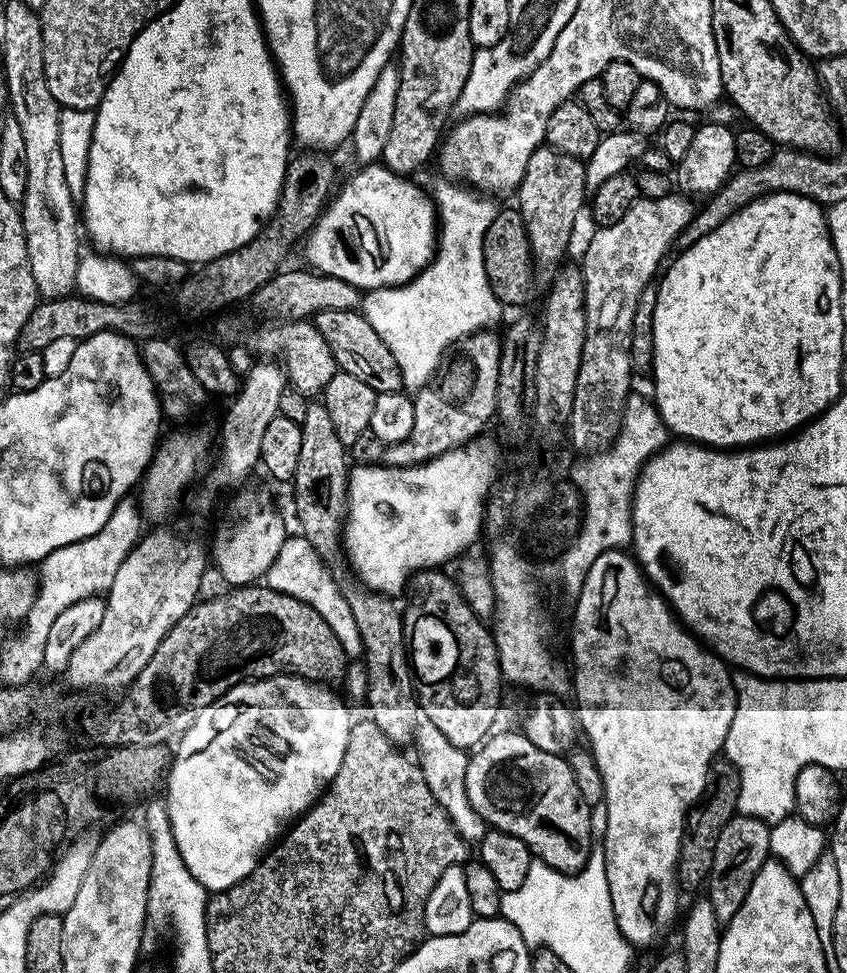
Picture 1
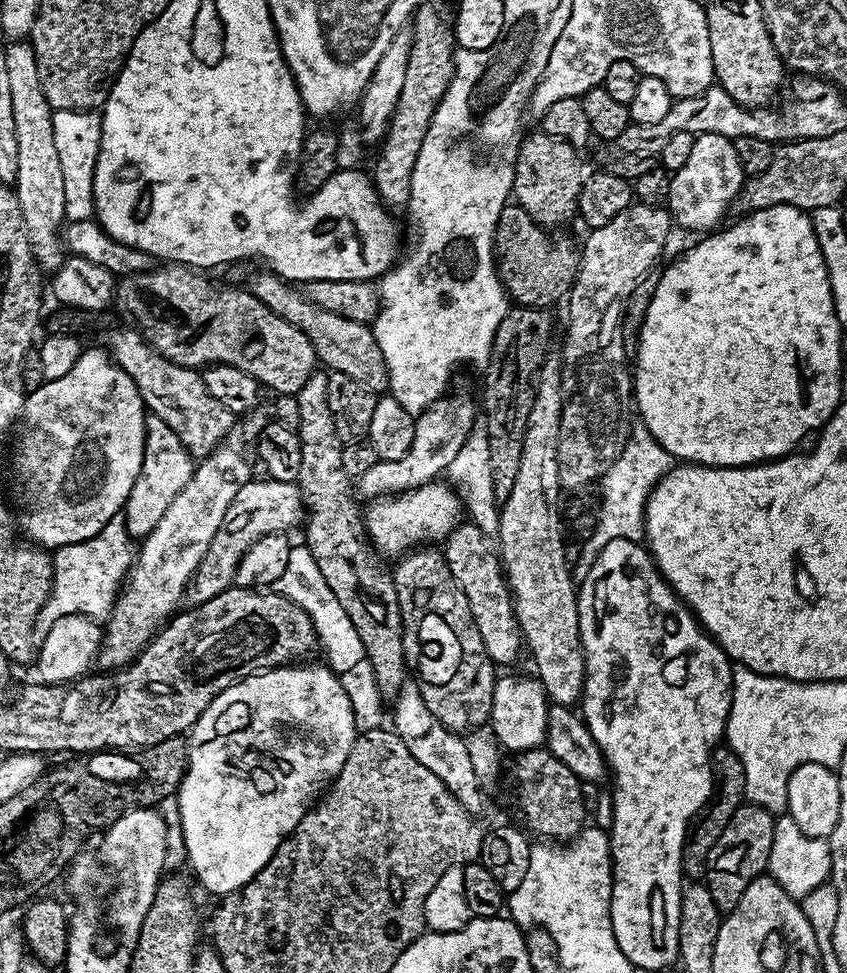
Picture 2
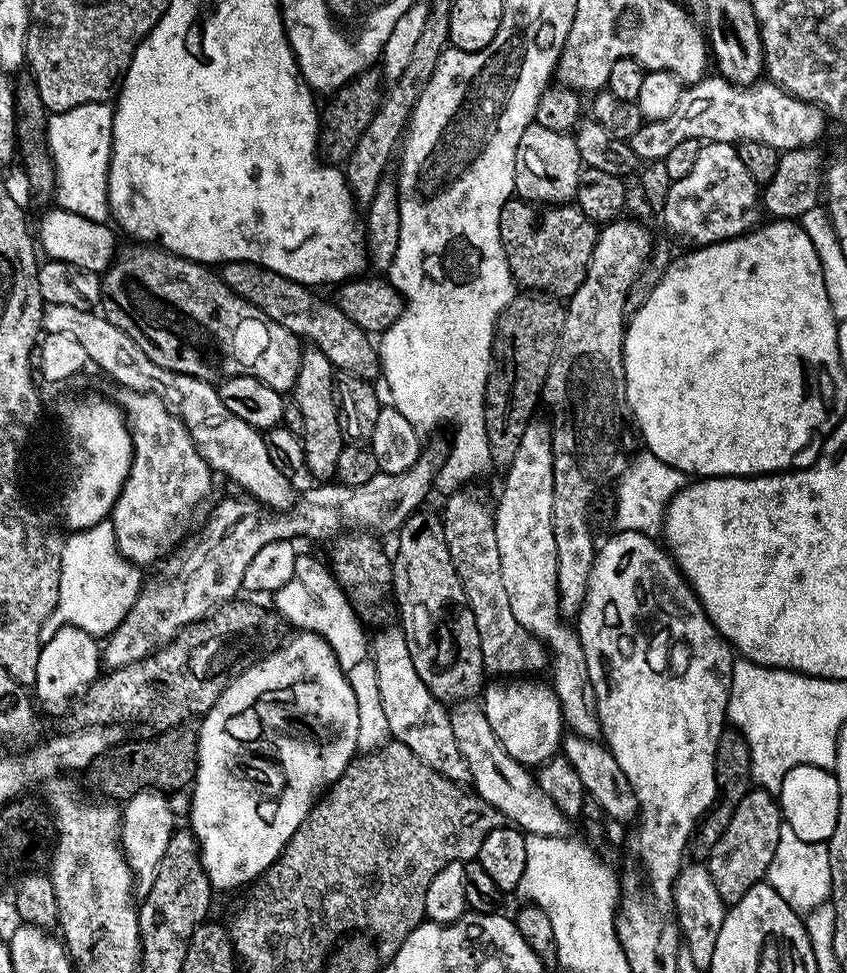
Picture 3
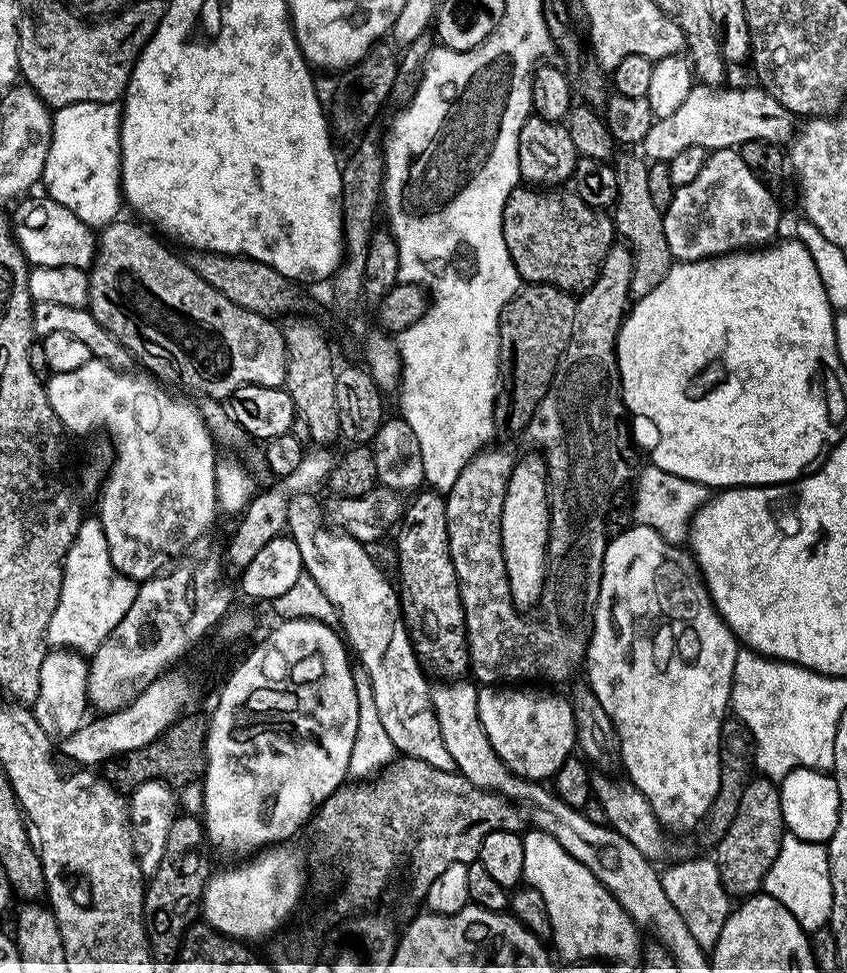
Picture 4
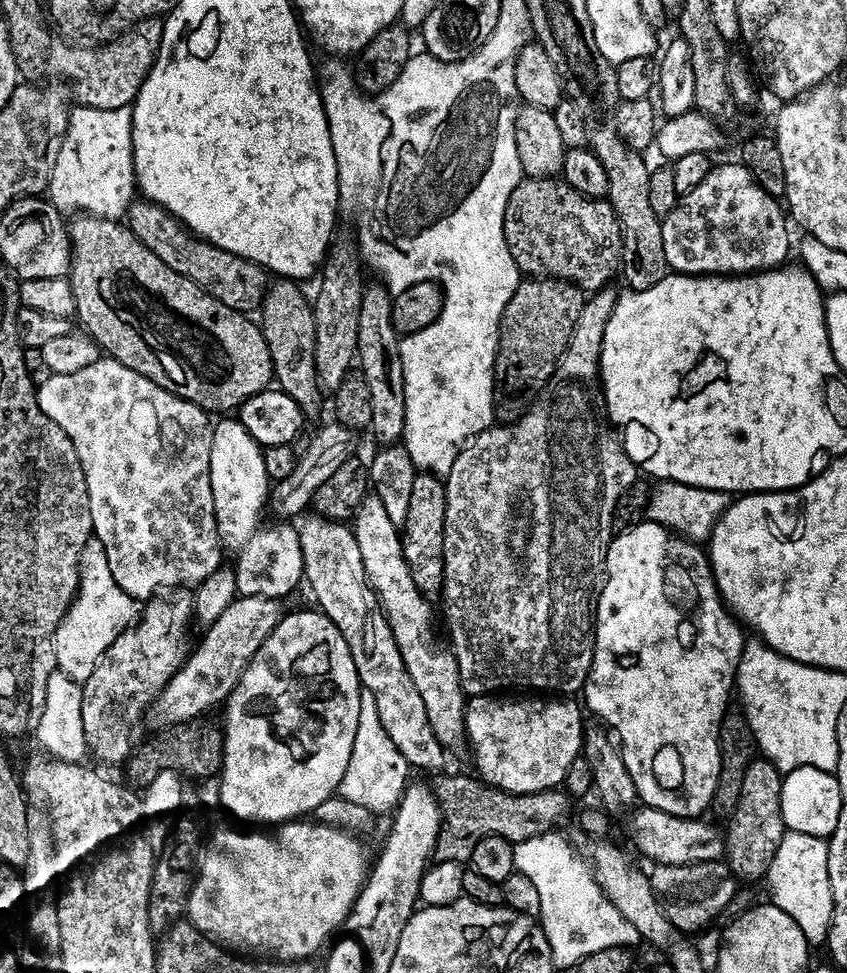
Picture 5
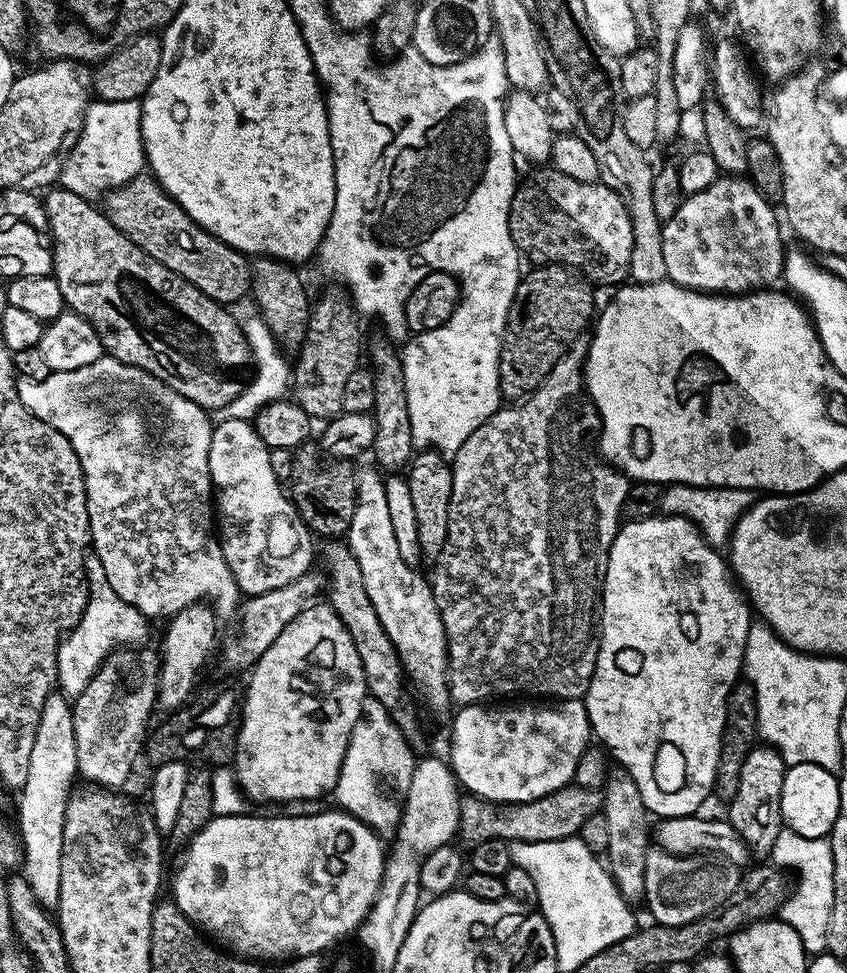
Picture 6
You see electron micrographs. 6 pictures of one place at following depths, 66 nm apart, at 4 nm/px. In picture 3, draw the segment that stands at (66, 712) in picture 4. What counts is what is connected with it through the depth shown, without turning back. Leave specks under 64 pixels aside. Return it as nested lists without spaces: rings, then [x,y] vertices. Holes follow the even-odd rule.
[[[61,626],[40,645],[38,670],[34,681],[37,696],[35,699],[40,699],[48,708],[60,708],[71,696],[79,697],[85,687],[93,684],[101,672],[102,648],[97,637],[75,626]]]

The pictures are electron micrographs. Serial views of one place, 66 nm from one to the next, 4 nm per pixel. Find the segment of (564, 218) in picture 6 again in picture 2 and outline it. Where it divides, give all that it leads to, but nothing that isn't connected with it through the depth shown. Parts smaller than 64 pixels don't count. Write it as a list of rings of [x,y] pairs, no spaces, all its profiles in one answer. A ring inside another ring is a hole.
[[[509,202],[505,204],[502,214],[498,214],[496,235],[492,237],[492,250],[496,257],[496,273],[500,275],[500,283],[505,292],[517,305],[525,308],[547,309],[548,304],[556,304],[565,299],[572,290],[576,275],[580,269],[580,254],[577,245],[567,244],[564,240],[552,241],[547,231],[534,223],[530,214],[522,210],[519,204]]]

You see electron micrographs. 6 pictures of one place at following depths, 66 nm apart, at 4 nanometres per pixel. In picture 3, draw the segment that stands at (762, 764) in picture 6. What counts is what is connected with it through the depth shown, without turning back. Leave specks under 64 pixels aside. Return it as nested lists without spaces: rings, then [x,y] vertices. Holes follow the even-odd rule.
[[[753,787],[751,792],[744,795],[742,802],[734,806],[730,826],[726,826],[722,838],[714,842],[706,857],[710,878],[714,878],[714,886],[718,894],[722,894],[725,905],[737,904],[750,886],[761,883],[767,877],[774,850],[778,850],[781,823],[780,801],[765,788]]]

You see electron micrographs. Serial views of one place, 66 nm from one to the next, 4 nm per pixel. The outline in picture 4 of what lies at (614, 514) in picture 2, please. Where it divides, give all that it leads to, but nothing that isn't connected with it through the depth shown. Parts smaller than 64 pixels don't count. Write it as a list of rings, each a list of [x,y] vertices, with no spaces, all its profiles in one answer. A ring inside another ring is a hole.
[[[642,468],[634,480],[636,492],[631,493],[633,521],[654,530],[666,542],[683,545],[688,539],[692,513],[710,499],[710,489],[705,484],[678,478],[678,474],[670,474],[661,468]]]

